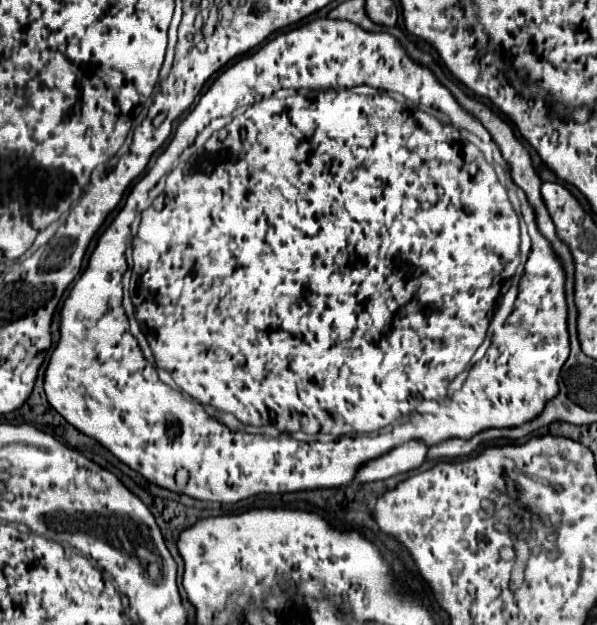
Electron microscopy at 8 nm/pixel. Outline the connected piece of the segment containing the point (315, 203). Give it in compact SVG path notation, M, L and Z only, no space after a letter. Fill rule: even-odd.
M326 17L326 19L312 19L312 21L310 21L310 23L306 23L306 25L302 25L302 27L304 27L304 29L292 29L292 30L291 30L291 29L290 29L290 30L287 30L287 31L285 31L285 32L282 32L282 33L280 33L280 35L278 35L278 37L276 37L276 39L272 39L272 41L268 41L268 43L266 43L266 45L264 45L264 47L262 47L262 49L258 49L258 51L256 51L256 53L252 53L252 55L248 55L248 57L242 57L242 59L240 59L240 61L236 61L236 63L234 63L234 65L232 65L232 67L228 67L228 69L226 69L226 71L222 71L222 73L220 73L220 75L218 75L218 79L216 79L216 81L214 81L214 83L212 83L212 87L210 87L210 89L208 89L208 91L206 91L206 93L204 93L204 95L202 95L202 99L200 99L200 103L198 103L198 105L196 105L196 107L194 107L194 111L192 111L192 113L190 113L190 115L188 115L188 117L186 117L186 119L184 119L184 121L182 121L182 123L180 123L180 125L178 125L178 129L176 129L176 133L174 133L174 137L172 137L172 141L170 141L170 143L168 143L168 147L166 147L166 151L162 151L162 153L160 153L160 155L158 155L158 157L156 157L156 159L154 159L154 163L152 163L152 165L150 165L150 169L148 169L148 171L146 171L146 173L144 173L144 177L142 177L142 179L140 179L140 181L138 181L138 183L136 183L136 185L134 185L134 187L132 187L132 191L130 191L130 195L128 195L128 199L126 199L126 203L124 203L124 207L122 207L122 211L120 211L120 213L118 213L118 215L116 215L116 219L114 219L114 221L112 221L112 223L110 223L110 227L108 227L108 229L106 229L106 231L104 231L104 233L102 233L102 235L100 235L100 239L98 239L98 243L96 243L96 249L94 249L94 253L92 253L92 257L90 257L90 261L88 261L88 267L86 267L86 271L84 271L84 273L82 273L82 275L80 275L80 279L78 279L78 281L76 281L76 283L74 283L74 287L72 287L72 293L70 293L70 297L68 297L68 299L66 299L66 303L64 303L64 309L62 309L62 323L60 323L60 341L58 341L58 345L56 345L56 349L54 349L54 353L52 353L52 357L50 357L50 363L48 363L48 369L46 369L46 377L44 377L44 391L46 391L46 397L48 397L48 403L50 403L50 405L52 405L52 407L54 407L54 409L56 409L56 411L58 411L58 413L60 413L60 415L62 415L62 417L64 417L64 419L66 419L66 421L68 421L68 423L70 423L70 425L74 425L74 427L76 427L76 429L78 429L78 431L82 431L82 433L84 433L84 435L88 435L88 437L92 437L92 439L96 439L96 441L98 441L98 443L100 443L100 445L104 445L104 447L106 447L106 449L108 449L108 451L110 451L110 453L112 453L112 455L114 455L114 457L118 457L118 459L120 459L120 461L122 461L122 463L126 463L126 465L128 465L128 467L130 467L130 469L134 469L134 471L138 471L138 473L140 473L140 475L144 475L144 477L146 477L146 479L148 479L148 481L150 481L150 483L156 483L156 485L160 485L160 487L164 487L164 489L170 489L170 491L180 491L180 493L186 493L186 495L188 495L188 497L194 497L194 499L200 499L200 501L218 501L218 503L236 503L236 501L242 501L242 499L248 499L248 497L252 497L252 495L258 495L258 493L272 493L272 495L274 495L274 493L292 493L292 491L302 491L302 489L316 489L316 487L340 487L340 485L346 485L346 483L350 483L350 481L352 481L352 477L354 477L354 473L356 473L356 469L358 469L358 467L360 467L360 465L362 465L362 463L364 463L364 461L370 461L370 459L376 459L376 457L380 457L380 455L382 455L382 453L386 453L386 451L390 451L390 449L392 449L392 447L396 447L396 445L400 445L400 443L404 443L404 441L410 441L410 439L422 439L422 441L424 441L424 443L426 443L426 445L434 445L434 443L438 443L438 441L444 441L444 439L450 439L450 437L460 437L460 439L470 439L470 437L472 437L472 435L476 435L476 433L478 433L478 431L482 431L482 429L488 429L488 427L516 427L516 425L522 425L522 423L526 423L526 421L530 421L530 419L534 419L534 417L536 417L536 415L538 415L538 413L540 413L540 411L542 411L542 409L544 409L544 403L546 403L546 401L548 401L548 399L552 399L552 397L554 397L554 395L556 395L556 393L558 393L558 375L560 375L560 369L562 369L562 365L564 365L564 363L566 363L566 359L568 359L568 353L570 353L570 343L568 343L568 329L566 329L566 317L568 317L568 313L566 313L566 299L564 299L564 269L562 269L562 265L560 265L560 261L558 261L558 257L556 257L556 255L554 255L554 251L552 251L552 247L550 247L550 243L548 243L548 241L546 241L546 239L544 239L544 237L542 237L542 235L540 235L540 231L538 231L538 229L536 229L536 223L534 223L534 213L532 213L532 207L530 207L530 205L528 205L528 201L526 201L526 195L522 195L522 193L518 193L518 199L520 199L520 203L522 203L522 207L520 207L520 209L522 209L522 217L524 217L524 221L526 221L526 225L528 225L528 233L530 233L530 239L532 239L532 251L530 251L530 255L528 255L528 261L526 261L526 265L524 265L524 271L522 271L522 270L521 270L521 267L520 267L520 266L519 266L519 268L518 268L518 270L517 270L517 272L516 272L516 274L515 274L515 276L513 276L513 278L512 278L512 275L514 275L514 271L516 271L516 265L518 265L518 243L520 243L520 227L518 227L518 215L516 215L516 211L514 211L514 209L512 209L512 205L510 205L510 201L508 201L508 195L506 195L506 189L504 189L504 187L502 187L502 185L500 185L500 183L498 183L498 179L496 179L496 173L494 173L494 169L492 169L492 165L488 165L488 163L486 163L486 161L484 161L484 157L482 157L482 153L480 153L480 151L478 151L478 147L476 147L476 145L472 145L472 143L468 143L468 141L464 141L464 139L462 139L462 137L460 137L460 129L484 129L484 127L482 127L482 123L480 123L480 121L476 121L476 119L474 119L474 117L472 117L472 115L468 115L468 113L466 113L466 111L464 111L464 109L462 109L462 107L460 107L460 105L458 105L458 103L456 103L456 99L454 99L454 97L452 97L452 95L450 95L450 91L448 91L448 89L446 89L446 87L442 87L442 85L440 85L440 83L438 83L438 81L436 81L436 77L434 77L434 75L432 75L432 71L430 71L430 69L426 69L426 67L422 67L422 65L418 65L418 63L414 63L414 61L412 61L412 59L410 59L410 57L408 57L408 55L406 55L406 51L404 51L404 49L402 49L402 47L400 47L400 43L398 43L398 41L396 41L396 39L394 39L394 37L392 37L392 35L388 35L388 33L368 33L368 31L364 31L364 29L360 29L360 27L358 27L358 25L354 25L354 23L350 23L350 21L334 21L334 19L328 19L328 17ZM300 88L306 88L306 89L316 89L316 93L314 93L314 95L310 95L310 97L302 97L302 95L307 95L307 94L309 94L309 93L310 93L310 91L309 91L309 90L306 90L306 89L300 89ZM390 91L398 91L398 93L399 93L399 102L401 102L401 103L403 103L403 104L405 104L405 103L406 103L406 102L407 102L407 101L406 101L406 99L410 99L410 101L412 101L412 103L416 103L416 105L424 105L424 107L434 107L434 109L438 109L438 111L440 111L440 113L444 113L444 115L446 115L446 117L449 117L449 118L450 118L450 123L451 123L451 125L450 125L450 123L442 123L442 121L438 121L438 119L436 119L436 117L434 117L434 115L428 115L428 113L424 113L424 111L418 111L418 109L414 109L414 111L408 111L408 109L404 109L404 105L400 105L400 103L396 103L396 101L394 101L394 99L392 99L392 97L390 97L390 95L388 95L388 93L390 93ZM246 105L250 105L250 107L248 107L248 109L246 109L246 113L242 113L242 115L236 115L236 117L234 117L234 119L232 119L232 121L230 121L230 123L228 123L228 125L226 125L226 127L224 127L224 129L220 129L220 131L216 131L216 133L214 133L214 135L212 135L212 137L210 137L210 139L208 139L208 141L206 141L206 143L204 143L204 149L202 149L202 153L200 153L200 157L196 157L196 159L192 159L192 161L186 161L186 163L184 163L184 167L180 167L180 171L178 171L178 175L174 175L174 177L170 177L170 181L168 181L168 189L166 189L166 193L164 193L164 203L162 203L162 205L160 205L160 207L154 207L154 205L150 205L150 207L148 207L148 209L146 209L146 211L144 211L144 213L142 213L142 221L140 221L140 227L138 227L138 233L136 233L136 237L134 237L134 241L132 241L132 231L130 231L130 225L132 225L132 221L134 221L134 219L136 219L136 213L138 213L138 203L142 203L142 197L144 197L144 199L146 199L146 197L148 197L148 191L150 191L150 189L152 189L152 187L154 187L154 185L156 185L156 183L158 183L158 179L160 179L160 177L162 177L162 175L168 175L168 173L170 173L170 171L172 171L172 167L174 167L174 161L176 161L176 157L178 157L178 155L180 155L180 153L182 153L182 151L184 151L184 149L186 149L186 147L190 147L190 145L192 145L192 143L194 143L194 137L196 137L196 135L198 135L198 133L200 133L200 131L202 131L202 129L204 129L204 127L206 127L206 125L208 125L208 123L210 123L210 121L212 121L212 119L216 119L216 117L226 117L226 115L232 115L232 113L234 113L234 111L236 111L236 109L240 109L240 107L246 107ZM132 273L134 273L134 277L136 277L136 291L134 291L134 293L132 293L132 302L131 302L131 286L130 286L130 284L131 284L131 280L132 280L132 278L131 278L131 277L132 277ZM488 323L490 323L490 324L499 324L499 326L500 326L500 329L498 329L498 331L494 331L494 333L492 333L492 331L491 331L491 329L490 329L490 330L489 330L489 331L488 331L488 338L487 338L487 339L489 339L489 338L490 338L490 337L491 337L491 336L492 336L492 339L490 339L490 344L485 344L485 343L489 343L489 340L484 340L484 337L486 337L486 329L488 329ZM154 359L156 359L156 365L158 365L158 367L164 367L164 369L168 369L168 371L170 371L170 373L172 373L172 379L174 379L174 381L176 381L176 385L178 385L178 387L182 387L182 389L184 389L184 391L186 391L186 393L182 393L182 391L176 391L176 389L172 389L172 387L170 387L170 385L166 385L166 383L162 383L162 381L160 381L160 377L158 377L158 371L156 371L156 369L154 369L154 365L152 365L152 363L150 363L150 361L153 361L153 360L154 360ZM198 401L200 401L200 403L210 403L210 405L214 405L214 407L218 407L218 409L222 409L222 411L228 411L228 413L234 413L234 415L236 415L236 417L238 417L238 421L242 421L242 423L248 423L248 425L262 425L262 423L272 423L272 425L276 425L276 427L278 427L278 429L280 429L280 431L284 431L284 433L282 433L282 432L280 432L280 434L279 434L279 436L277 436L277 437L274 437L274 436L270 436L270 435L266 435L266 434L264 434L264 433L256 433L256 434L254 434L254 433L252 433L252 434L249 434L249 433L242 433L242 431L230 431L230 429L228 429L228 427L226 427L226 425L224 425L224 423L220 423L220 421L218 421L218 419L214 419L214 417L210 417L210 415L206 415L206 413L204 413L204 409L202 409L202 405L200 405L200 403L198 403ZM402 415L410 415L410 417L406 417L406 419L404 419L404 421L400 421L400 423L396 423L396 425L394 425L394 427L392 427L392 431L386 431L386 433L380 433L380 435L372 435L372 434L368 434L368 433L376 433L376 431L378 431L378 429L382 429L382 427L386 427L386 426L391 426L391 424L392 424L392 421L396 421L396 419L398 419L398 417L402 417ZM182 467L186 467L186 469L188 469L188 483L186 483L186 485L184 485L184 487L182 487L182 489L180 489L180 487L178 487L178 485L176 485L176 481L174 481L174 475L176 475L176 471L178 471L178 469L182 469Z

